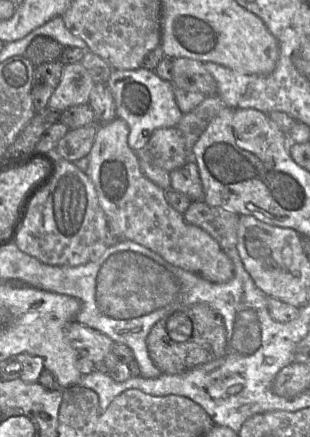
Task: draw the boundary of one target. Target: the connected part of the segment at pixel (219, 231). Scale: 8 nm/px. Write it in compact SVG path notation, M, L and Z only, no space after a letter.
M192 201L183 216L188 223L206 231L223 251L236 247L240 217L238 214L228 211L221 206L210 206L205 201Z

